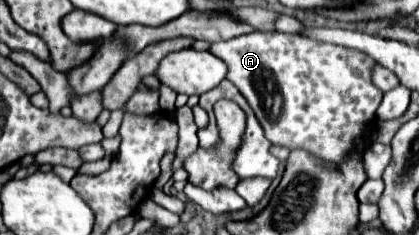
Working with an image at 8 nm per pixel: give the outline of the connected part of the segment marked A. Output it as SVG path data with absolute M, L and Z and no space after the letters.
M253 32L231 40L213 42L209 52L227 62L227 80L231 80L245 96L255 116L259 118L265 136L273 144L281 144L291 150L303 148L325 162L339 164L343 162L345 154L353 150L355 138L371 132L373 128L375 110L381 104L383 92L373 86L371 66L375 62L363 52L283 32Z

